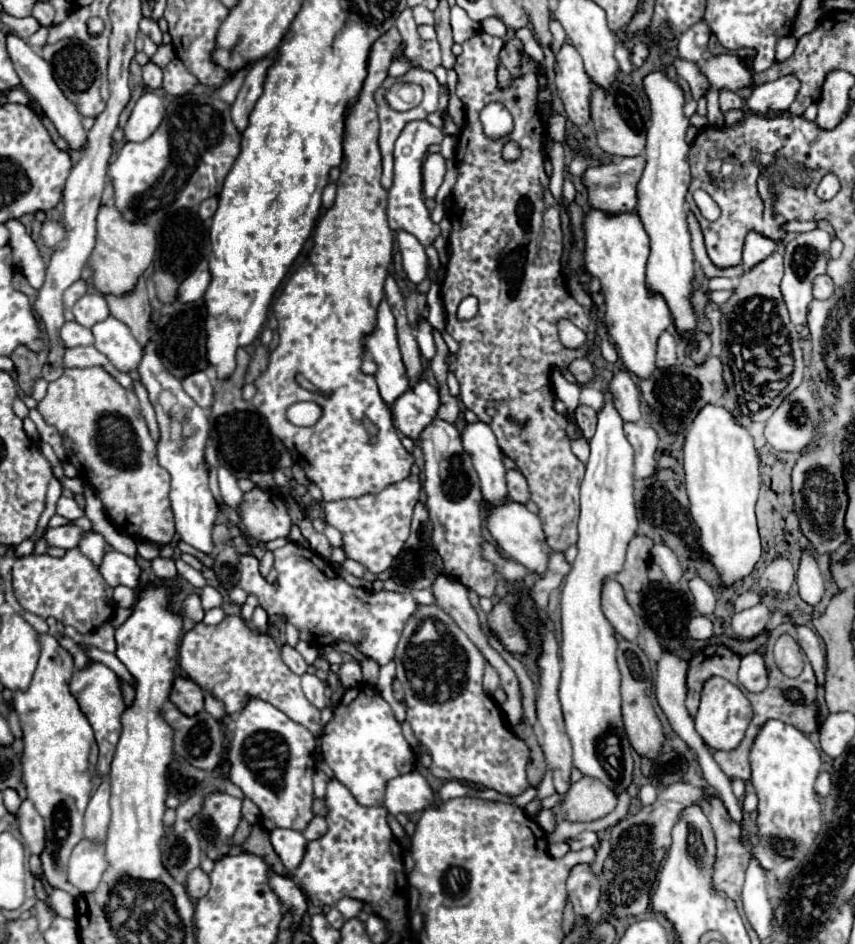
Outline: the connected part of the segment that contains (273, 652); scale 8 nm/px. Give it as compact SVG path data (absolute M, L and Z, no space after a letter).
M226 615L218 625L196 623L194 629L182 637L180 667L192 681L224 705L226 715L240 713L248 699L262 699L286 713L292 721L304 725L316 737L322 735L320 709L316 709L302 693L300 675L288 669L280 657L280 647L268 633L252 629L238 615Z

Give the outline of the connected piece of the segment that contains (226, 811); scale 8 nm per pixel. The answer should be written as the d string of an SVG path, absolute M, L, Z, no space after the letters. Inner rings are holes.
M212 793L206 797L202 813L192 819L200 847L212 861L228 855L232 835L242 819L240 807L242 801L236 797L228 793Z

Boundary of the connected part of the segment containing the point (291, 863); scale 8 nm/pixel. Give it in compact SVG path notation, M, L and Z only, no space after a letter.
M274 829L274 831L270 831L270 843L272 843L274 851L278 853L278 857L282 859L284 867L288 871L294 871L306 853L308 839L300 831Z

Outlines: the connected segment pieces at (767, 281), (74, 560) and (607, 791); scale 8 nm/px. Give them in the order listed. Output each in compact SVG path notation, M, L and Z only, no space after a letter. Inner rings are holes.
M774 251L766 261L758 263L754 269L740 277L736 293L720 307L724 345L720 359L724 363L724 381L728 387L722 405L728 407L736 421L744 427L752 425L754 421L770 419L774 409L784 401L788 393L792 393L800 385L804 377L800 335L796 331L796 325L790 321L788 309L780 295L782 275L782 255ZM768 381L778 381L780 385L772 387L772 397L758 397L760 393L748 393L752 391L750 385L766 385ZM768 401L772 403L768 405Z
M78 547L68 549L64 557L28 555L16 559L12 569L12 587L18 603L40 617L54 617L64 625L72 625L80 633L92 633L106 621L110 621L116 605L112 599L112 587L104 583L98 567L80 553Z
M582 777L552 809L568 821L596 821L614 811L618 795L612 787L594 777Z

